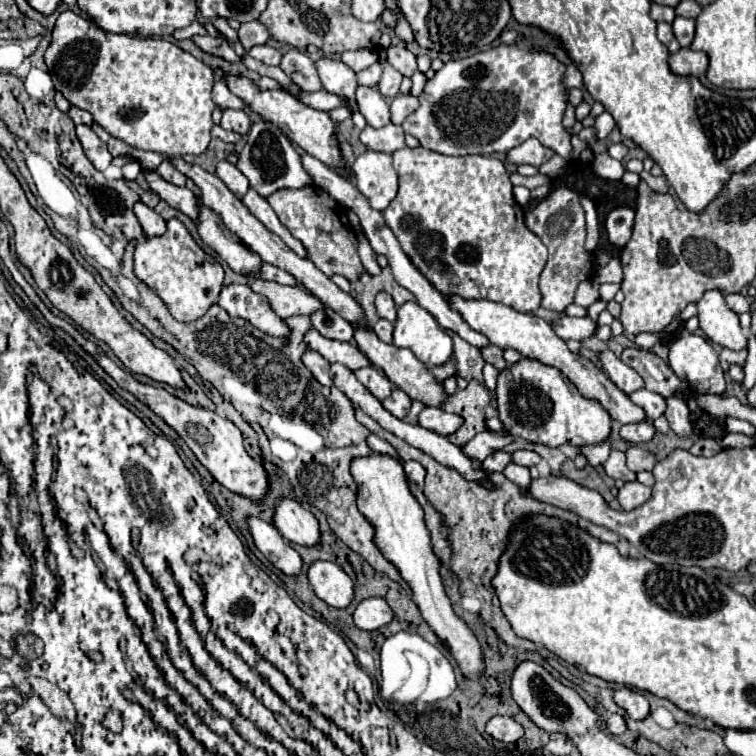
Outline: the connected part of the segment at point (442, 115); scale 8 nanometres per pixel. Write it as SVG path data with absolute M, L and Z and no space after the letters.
M517 37L513 45L499 43L489 51L479 51L465 59L447 61L433 79L427 81L423 93L419 95L419 109L411 113L403 121L403 131L413 135L421 147L431 149L441 155L491 155L491 153L505 153L529 137L539 139L543 147L549 147L563 159L571 157L571 143L569 135L565 133L561 121L565 115L565 107L569 101L569 89L563 83L565 65L551 53L537 49L531 39Z

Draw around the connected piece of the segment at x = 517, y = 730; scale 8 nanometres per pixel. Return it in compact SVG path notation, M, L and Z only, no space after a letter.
M493 717L487 727L485 733L491 735L497 741L505 741L505 743L515 743L523 737L523 727L513 719L513 717Z

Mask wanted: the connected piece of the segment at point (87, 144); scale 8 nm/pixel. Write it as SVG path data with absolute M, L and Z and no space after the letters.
M87 125L77 127L77 137L79 137L81 145L83 145L83 151L85 151L87 159L93 163L93 167L99 169L99 171L105 171L113 161L111 153L107 151L107 145Z

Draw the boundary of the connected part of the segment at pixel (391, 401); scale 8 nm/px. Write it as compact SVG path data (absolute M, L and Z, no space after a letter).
M393 389L393 393L383 401L383 407L391 413L391 415L395 415L397 419L405 419L405 415L409 413L409 409L411 409L411 397L407 395L407 393L403 393L401 389Z

